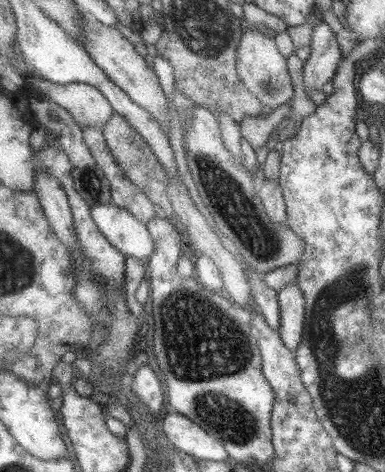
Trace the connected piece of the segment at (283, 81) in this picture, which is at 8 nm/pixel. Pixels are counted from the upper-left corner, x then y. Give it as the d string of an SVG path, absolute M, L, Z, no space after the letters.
M246 26L242 41L238 46L238 53L237 70L240 78L248 89L263 101L263 105L273 110L292 98L292 85L286 71L286 59L282 57L274 39Z

